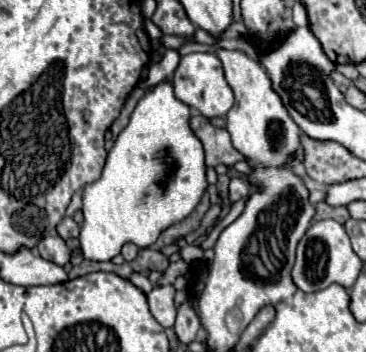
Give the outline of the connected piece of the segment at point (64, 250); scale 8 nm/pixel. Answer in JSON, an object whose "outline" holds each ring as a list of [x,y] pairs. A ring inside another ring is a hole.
{"outline":[[[46,236],[38,242],[36,248],[44,260],[50,260],[58,266],[64,266],[70,260],[70,248],[60,236]]]}

